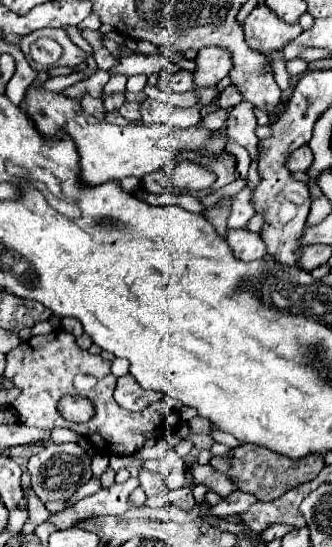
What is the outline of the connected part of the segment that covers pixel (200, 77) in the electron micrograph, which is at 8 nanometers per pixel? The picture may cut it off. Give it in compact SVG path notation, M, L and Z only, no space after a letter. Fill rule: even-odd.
M206 46L196 56L196 86L216 86L224 76L230 74L234 62L230 62L230 50L220 46Z

